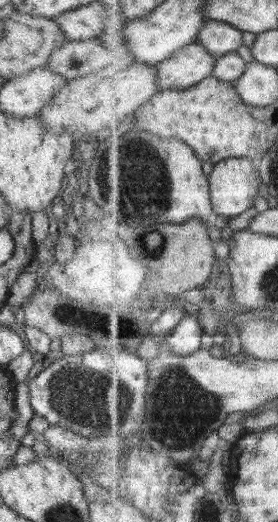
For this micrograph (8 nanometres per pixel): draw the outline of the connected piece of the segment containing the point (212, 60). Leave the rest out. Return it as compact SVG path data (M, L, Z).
M199 42L186 46L173 58L158 64L161 72L162 90L179 90L197 86L215 74L219 56L213 54L205 44Z

